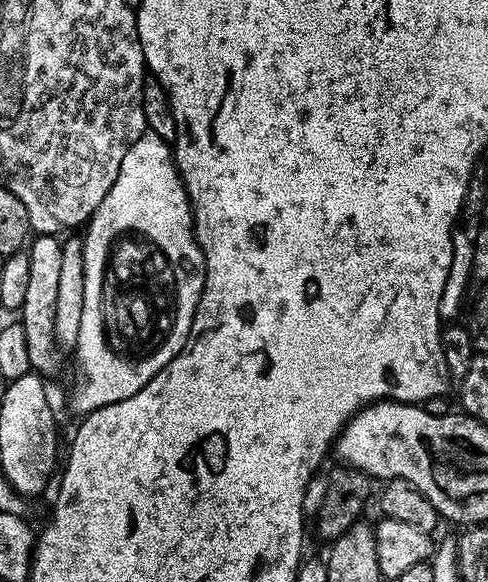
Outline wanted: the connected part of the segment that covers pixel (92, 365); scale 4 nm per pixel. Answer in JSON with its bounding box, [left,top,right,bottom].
[72,131,206,414]

